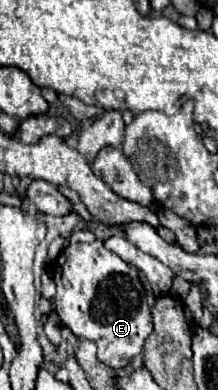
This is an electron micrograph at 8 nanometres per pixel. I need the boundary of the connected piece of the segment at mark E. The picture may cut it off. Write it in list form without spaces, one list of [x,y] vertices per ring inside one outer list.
[[[95,239],[93,243],[71,243],[65,247],[55,263],[51,265],[51,277],[57,285],[55,295],[55,311],[61,317],[61,323],[73,331],[73,335],[93,341],[97,345],[97,359],[111,369],[123,369],[131,363],[135,355],[143,351],[145,339],[153,331],[149,305],[145,301],[145,289],[139,279],[139,271],[127,265],[119,255],[107,251],[103,241]]]

